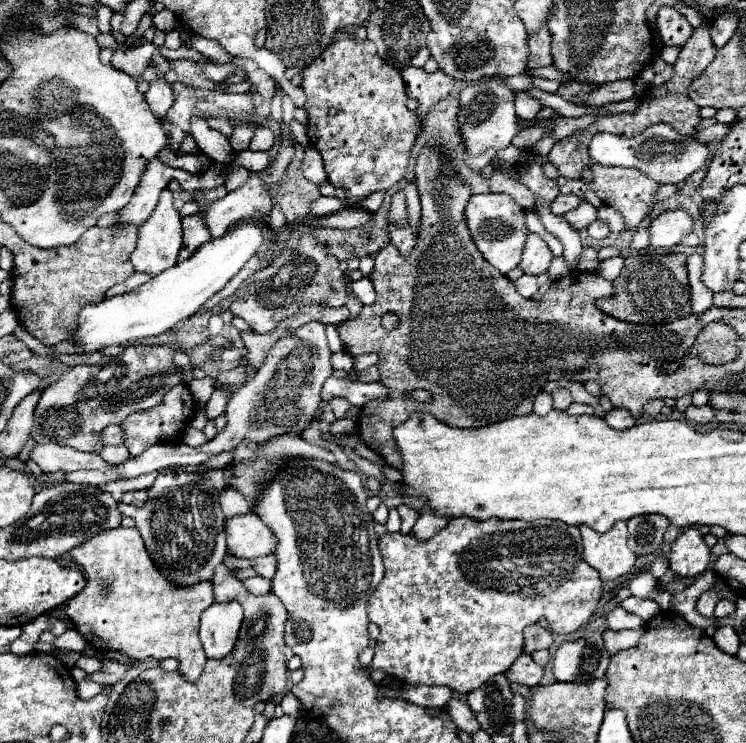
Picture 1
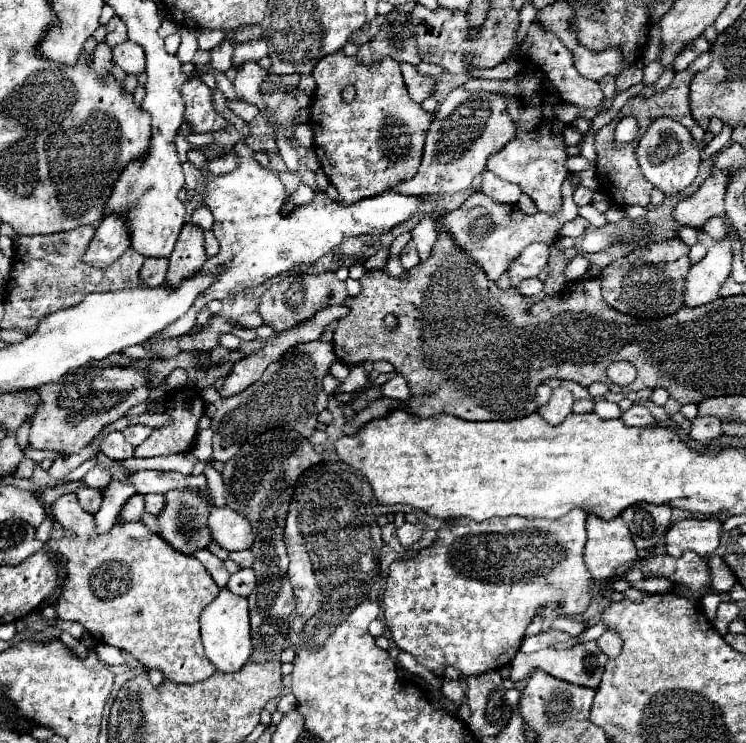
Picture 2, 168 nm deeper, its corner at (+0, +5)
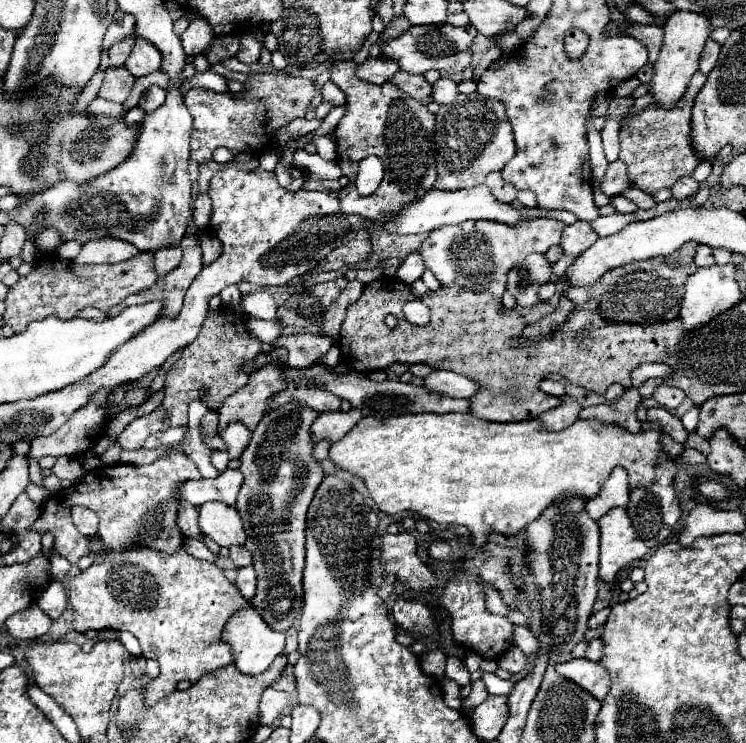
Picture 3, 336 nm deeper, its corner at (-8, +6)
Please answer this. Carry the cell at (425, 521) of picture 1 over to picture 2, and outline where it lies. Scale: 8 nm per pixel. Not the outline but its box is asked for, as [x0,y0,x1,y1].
[395,523,423,547]

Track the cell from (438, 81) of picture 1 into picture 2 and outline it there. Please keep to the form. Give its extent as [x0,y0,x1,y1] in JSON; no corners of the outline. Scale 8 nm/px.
[401,63,433,103]

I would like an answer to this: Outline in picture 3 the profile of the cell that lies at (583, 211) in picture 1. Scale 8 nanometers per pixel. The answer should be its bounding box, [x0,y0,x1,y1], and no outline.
[561,220,597,256]

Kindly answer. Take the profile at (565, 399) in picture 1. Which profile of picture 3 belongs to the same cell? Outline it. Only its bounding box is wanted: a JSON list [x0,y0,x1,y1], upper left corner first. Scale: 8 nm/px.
[539,394,581,432]

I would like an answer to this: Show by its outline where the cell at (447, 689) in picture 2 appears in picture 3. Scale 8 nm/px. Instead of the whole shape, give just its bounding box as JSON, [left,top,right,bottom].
[445,658,469,686]

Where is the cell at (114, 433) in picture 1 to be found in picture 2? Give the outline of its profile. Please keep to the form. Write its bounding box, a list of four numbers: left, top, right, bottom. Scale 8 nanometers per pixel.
[123,425,153,445]

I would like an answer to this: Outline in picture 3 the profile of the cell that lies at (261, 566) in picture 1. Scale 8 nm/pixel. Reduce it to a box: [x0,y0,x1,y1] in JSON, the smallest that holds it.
[229,546,253,568]

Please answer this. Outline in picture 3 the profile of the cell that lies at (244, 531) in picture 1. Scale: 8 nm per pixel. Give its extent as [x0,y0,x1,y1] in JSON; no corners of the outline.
[199,502,247,546]

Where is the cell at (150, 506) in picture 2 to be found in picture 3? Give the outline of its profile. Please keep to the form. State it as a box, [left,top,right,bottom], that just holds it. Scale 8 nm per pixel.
[177,502,201,538]

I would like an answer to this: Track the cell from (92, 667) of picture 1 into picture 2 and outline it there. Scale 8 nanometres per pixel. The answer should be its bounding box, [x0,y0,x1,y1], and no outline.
[97,645,125,665]

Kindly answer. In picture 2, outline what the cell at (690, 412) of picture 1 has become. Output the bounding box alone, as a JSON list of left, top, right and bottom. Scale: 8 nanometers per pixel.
[689,417,723,447]

